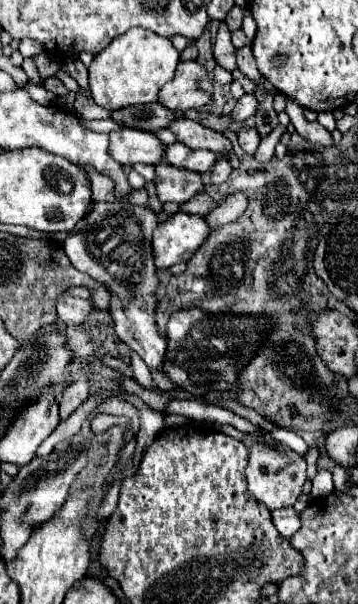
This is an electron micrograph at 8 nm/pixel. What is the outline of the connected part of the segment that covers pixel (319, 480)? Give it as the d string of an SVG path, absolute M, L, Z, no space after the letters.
M322 470L318 472L314 478L312 478L312 492L310 496L314 500L318 498L324 498L326 494L332 494L334 492L334 484L332 484L332 474L328 470Z

